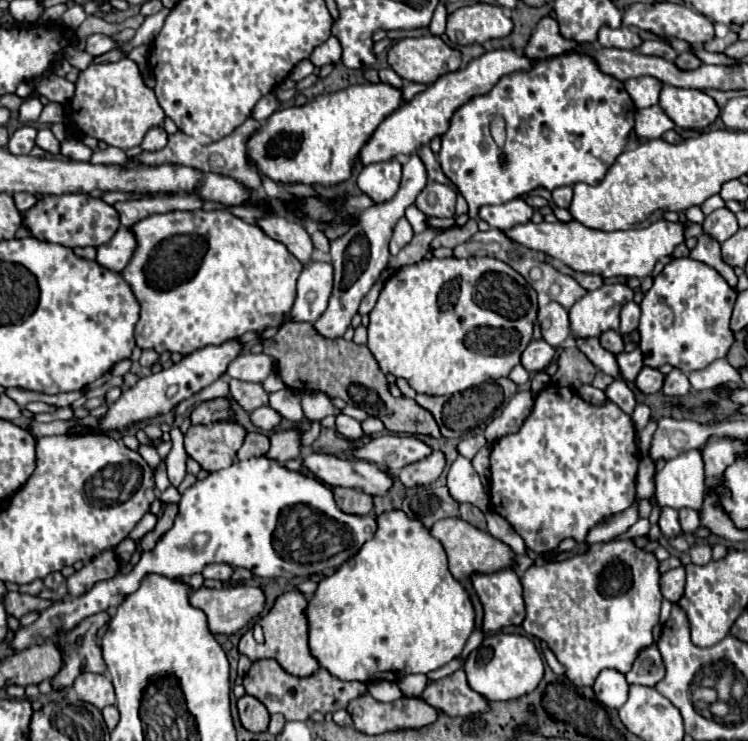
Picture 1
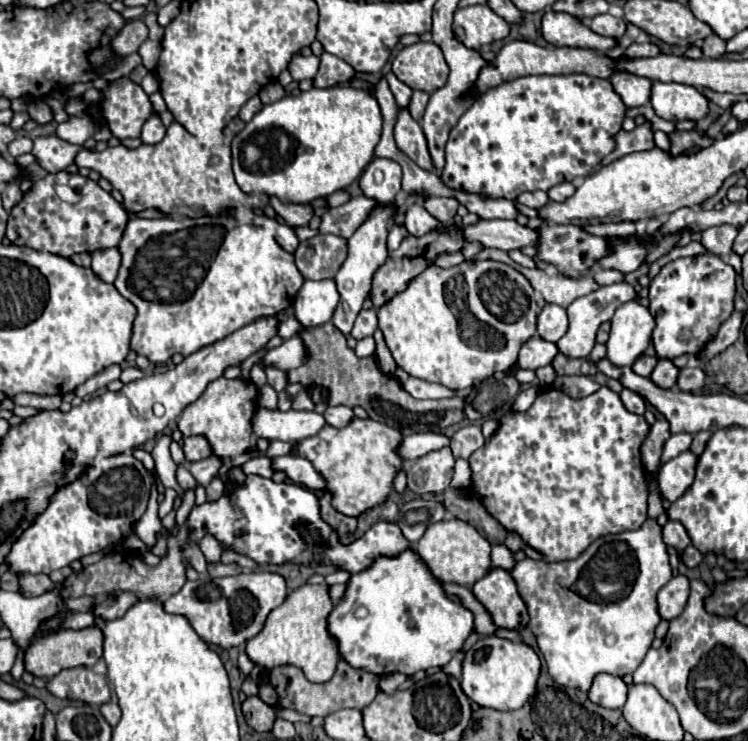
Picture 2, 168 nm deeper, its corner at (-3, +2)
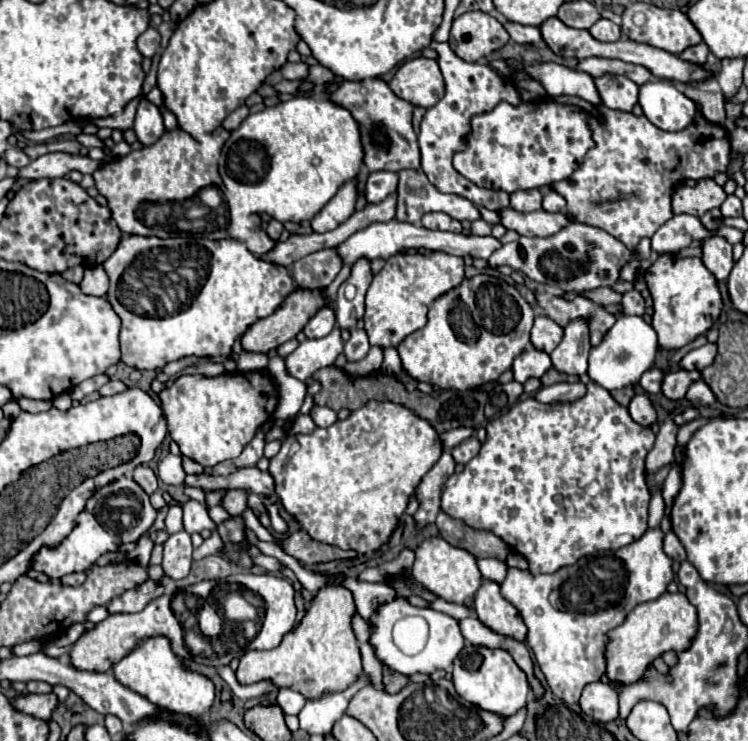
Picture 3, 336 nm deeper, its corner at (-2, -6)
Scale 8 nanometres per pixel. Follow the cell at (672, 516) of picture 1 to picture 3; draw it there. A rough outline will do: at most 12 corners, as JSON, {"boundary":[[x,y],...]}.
{"boundary":[[675,532],[665,534],[665,554],[685,560],[685,548]]}

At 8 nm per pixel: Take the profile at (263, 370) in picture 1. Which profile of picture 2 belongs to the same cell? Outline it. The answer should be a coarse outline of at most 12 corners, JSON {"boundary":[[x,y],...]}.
{"boundary":[[292,336],[272,348],[262,366],[290,372],[308,360],[306,344]]}

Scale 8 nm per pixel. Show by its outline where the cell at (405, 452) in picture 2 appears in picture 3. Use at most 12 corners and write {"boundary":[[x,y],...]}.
{"boundary":[[467,428],[445,432],[441,436],[443,450],[455,448],[473,432]]}

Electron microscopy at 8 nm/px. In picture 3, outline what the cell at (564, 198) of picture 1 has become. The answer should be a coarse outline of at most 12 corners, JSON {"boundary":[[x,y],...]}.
{"boundary":[[555,190],[543,194],[543,210],[565,212],[567,202]]}

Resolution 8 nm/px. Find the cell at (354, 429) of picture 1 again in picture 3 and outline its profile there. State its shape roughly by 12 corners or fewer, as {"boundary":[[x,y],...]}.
{"boundary":[[331,408],[311,410],[311,418],[321,428],[333,426],[339,420]]}

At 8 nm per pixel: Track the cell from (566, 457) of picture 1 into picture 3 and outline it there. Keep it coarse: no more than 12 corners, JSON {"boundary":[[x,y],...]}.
{"boundary":[[517,402],[443,486],[551,574],[647,532],[651,428]]}

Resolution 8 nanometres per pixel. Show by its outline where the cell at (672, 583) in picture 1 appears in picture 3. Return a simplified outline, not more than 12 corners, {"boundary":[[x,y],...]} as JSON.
{"boundary":[[683,592],[639,604],[611,632],[607,676],[625,684],[697,632]]}

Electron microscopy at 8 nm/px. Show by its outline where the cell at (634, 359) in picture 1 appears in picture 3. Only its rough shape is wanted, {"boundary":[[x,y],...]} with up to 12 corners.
{"boundary":[[659,368],[643,372],[639,384],[647,394],[661,390],[663,372]]}

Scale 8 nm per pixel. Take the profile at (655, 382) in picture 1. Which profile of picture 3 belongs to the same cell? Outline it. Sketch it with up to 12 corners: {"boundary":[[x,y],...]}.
{"boundary":[[669,370],[663,376],[663,394],[683,400],[699,372]]}

